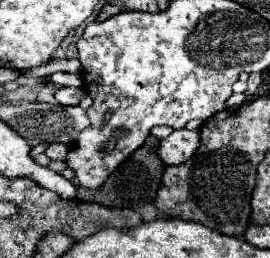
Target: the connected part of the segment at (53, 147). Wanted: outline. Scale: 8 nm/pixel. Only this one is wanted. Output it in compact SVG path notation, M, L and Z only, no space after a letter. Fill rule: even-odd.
M51 143L47 149L45 149L45 155L49 159L59 159L59 161L65 161L65 155L67 155L69 147L63 145L63 143Z

